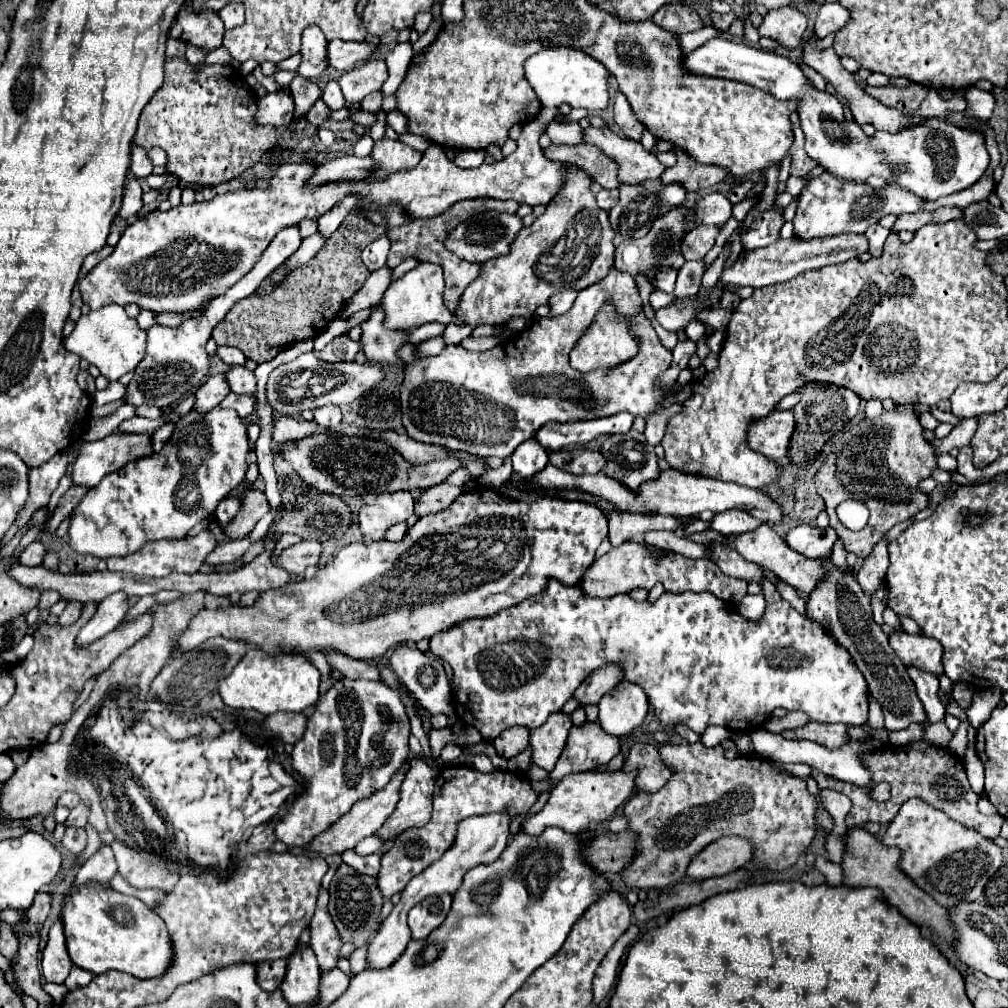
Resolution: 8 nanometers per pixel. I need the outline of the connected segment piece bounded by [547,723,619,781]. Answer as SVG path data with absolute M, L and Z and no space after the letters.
M585 723L581 727L571 727L567 745L555 765L547 775L547 781L557 781L563 775L575 771L589 771L597 765L607 765L619 753L619 739L605 733L599 723Z

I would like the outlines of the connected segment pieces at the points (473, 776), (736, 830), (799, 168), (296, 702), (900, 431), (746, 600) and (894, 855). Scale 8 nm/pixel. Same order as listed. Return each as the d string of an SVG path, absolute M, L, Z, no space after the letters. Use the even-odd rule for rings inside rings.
M467 765L445 767L435 781L433 815L431 815L429 823L423 827L417 827L417 829L403 831L395 839L393 849L383 855L381 871L377 875L379 891L383 893L385 899L391 899L395 893L401 893L405 889L405 885L411 881L411 877L415 877L417 873L427 869L431 863L435 863L445 853L445 849L451 847L451 843L455 841L457 825L465 817L485 815L485 813L501 813L505 809L515 817L527 815L531 811L533 803L537 801L537 797L539 795L533 793L529 779L525 779L517 773L497 769L489 775L485 775L485 773L471 769Z
M703 743L693 745L667 745L661 747L661 757L671 765L673 777L665 783L663 789L649 793L637 791L625 805L625 815L629 819L629 829L639 835L637 853L633 863L623 871L623 881L631 889L663 889L673 883L679 883L687 875L691 857L695 857L709 843L717 841L723 835L741 835L755 843L755 859L771 871L781 871L791 867L801 853L807 851L815 837L815 813L817 799L807 791L803 779L791 777L783 769L775 767L769 759L753 753L751 757L727 759L723 747L705 747Z
M793 127L793 133L795 133L795 145L793 147L797 147L797 155L793 157L793 163L791 163L791 175L793 177L805 177L813 167L817 167L817 161L813 161L807 153L805 153L805 149L803 149L803 145L805 145L805 137L803 137L803 133L801 133L801 129L799 127Z
M249 647L235 669L219 681L217 693L231 709L253 709L263 715L277 711L303 711L319 699L319 669L303 655L267 655L257 647Z
M915 401L895 405L895 409L883 411L877 419L863 419L849 431L839 433L833 439L833 451L815 475L815 487L825 501L831 527L845 549L853 551L859 559L865 559L893 525L915 517L929 505L929 495L919 489L919 481L931 475L937 467L937 457L931 443L923 437L915 405ZM845 499L857 499L869 507L871 515L865 529L857 533L847 531L837 519L835 507Z
M745 595L741 599L741 603L737 605L737 613L741 613L741 617L747 617L749 621L757 621L759 617L763 617L765 613L765 599L763 595Z
M847 829L845 833L845 855L841 861L843 867L843 885L847 887L877 887L885 899L897 907L913 923L933 927L947 943L953 941L953 927L949 925L949 911L933 901L925 891L915 887L915 883L901 871L901 849L883 845L875 835L865 829Z

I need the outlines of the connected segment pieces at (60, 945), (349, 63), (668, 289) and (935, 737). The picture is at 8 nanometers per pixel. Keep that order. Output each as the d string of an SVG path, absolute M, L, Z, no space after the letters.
M57 921L49 931L49 941L43 951L41 965L43 965L45 981L51 981L51 983L63 983L73 967L73 963L69 961L69 955L67 955L61 921Z
M329 41L329 65L341 73L353 69L355 65L367 61L375 53L375 45L361 41Z
M667 269L667 271L659 271L657 279L653 279L653 283L657 289L661 289L665 293L673 293L675 279L677 279L677 269Z
M943 721L941 723L925 723L925 735L923 735L925 741L939 745L939 747L947 747L951 737L953 737L953 733L947 729L947 725Z

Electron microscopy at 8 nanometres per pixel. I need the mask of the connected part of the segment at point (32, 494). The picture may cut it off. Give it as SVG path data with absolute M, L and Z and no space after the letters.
M57 453L57 457L51 457L45 461L45 465L37 469L29 469L29 501L25 503L25 509L21 509L17 521L13 527L23 527L33 511L45 507L49 503L51 493L57 489L61 477L65 475L67 469L67 453Z

